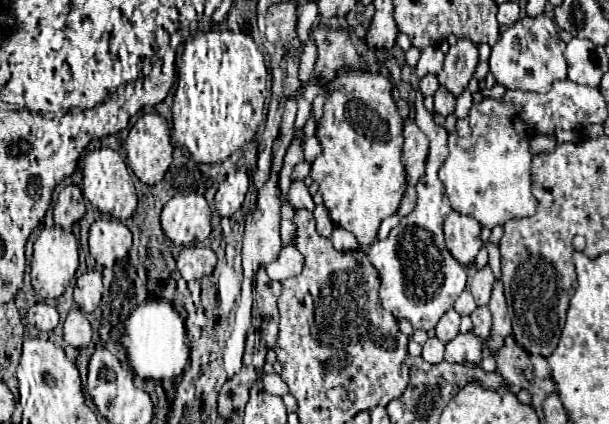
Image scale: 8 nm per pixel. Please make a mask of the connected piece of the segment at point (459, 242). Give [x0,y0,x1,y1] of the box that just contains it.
[445,211,483,263]

